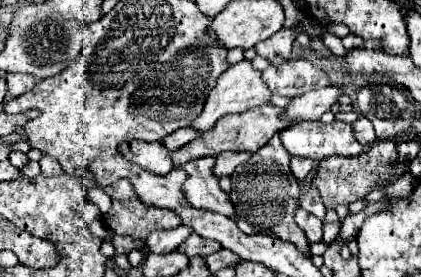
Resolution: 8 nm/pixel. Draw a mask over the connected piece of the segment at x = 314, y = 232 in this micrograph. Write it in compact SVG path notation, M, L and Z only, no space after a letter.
M296 210L296 224L306 232L306 238L310 242L322 242L322 220L308 214L306 210Z

